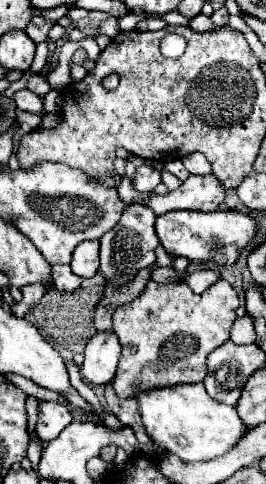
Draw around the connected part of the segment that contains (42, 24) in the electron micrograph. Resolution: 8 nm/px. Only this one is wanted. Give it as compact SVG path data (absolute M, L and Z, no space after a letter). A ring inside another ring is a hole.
M37 16L37 18L31 18L31 22L27 24L25 32L27 32L27 36L29 36L35 44L39 44L39 42L47 40L47 34L49 34L49 30L51 30L53 24L55 24L55 22L51 22L51 20L43 18L43 16Z

